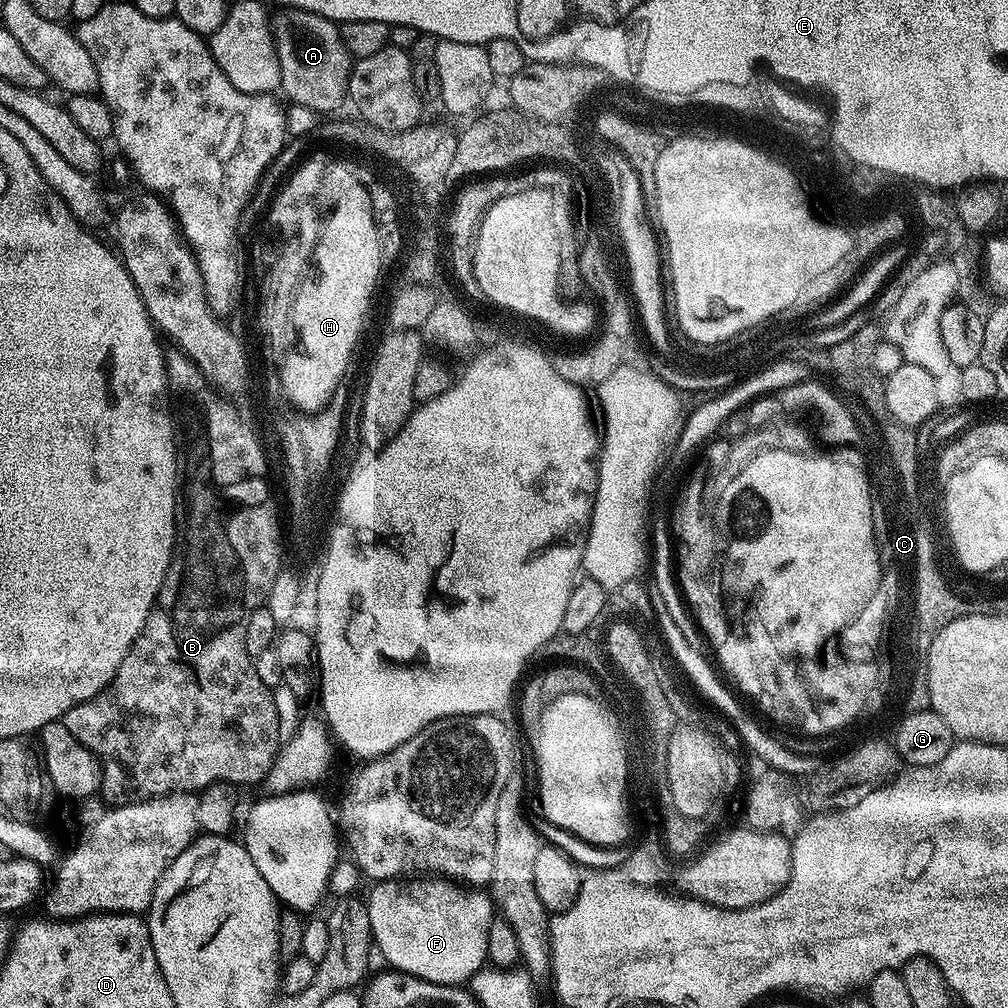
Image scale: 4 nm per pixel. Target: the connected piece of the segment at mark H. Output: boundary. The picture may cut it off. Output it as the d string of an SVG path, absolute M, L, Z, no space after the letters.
M348 192L348 196L344 196L343 202L340 203L340 208L336 208L336 216L332 216L332 270L319 273L316 282L311 285L305 285L303 292L300 292L300 300L296 300L296 324L300 328L300 354L292 356L292 360L288 360L288 368L278 379L281 386L284 388L284 394L289 403L299 410L319 410L324 407L335 387L345 379L344 371L348 368L348 363L352 360L352 351L356 348L356 343L360 340L360 331L364 328L364 318L369 315L368 307L370 306L370 294L378 289L378 283L373 279L376 275L376 270L382 266L380 258L380 229L376 227L376 217L372 214L372 192Z

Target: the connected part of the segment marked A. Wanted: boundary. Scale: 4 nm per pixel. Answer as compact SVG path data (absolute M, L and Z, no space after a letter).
M287 6L281 7L280 13L273 15L271 17L270 23L272 25L272 38L274 40L274 46L276 47L276 53L278 54L278 62L280 63L280 88L282 92L285 92L289 96L289 101L292 104L297 104L298 106L306 106L314 114L321 114L320 112L328 112L324 114L332 114L335 108L340 108L343 104L346 104L348 100L348 79L352 73L352 65L354 63L353 57L349 56L346 46L342 42L340 37L340 29L338 27L337 21L328 20L325 16L319 16L313 12L307 12L301 8L290 8Z

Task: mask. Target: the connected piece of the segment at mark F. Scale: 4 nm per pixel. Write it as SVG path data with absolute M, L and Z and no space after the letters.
M424 874L419 878L378 880L366 895L370 930L375 947L389 960L397 972L416 976L431 984L463 985L485 967L488 960L486 934L494 915L494 901L487 891L476 886L465 886L452 878Z

